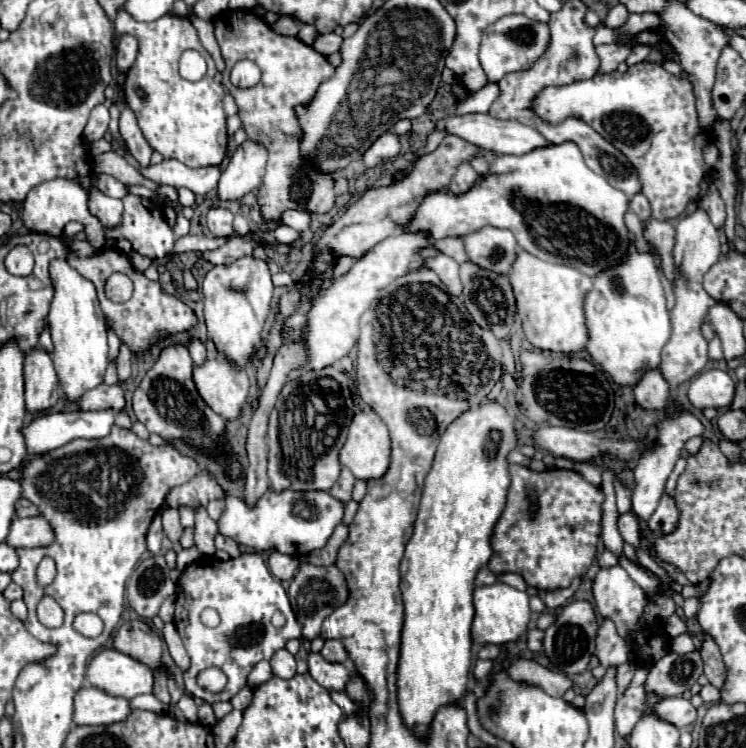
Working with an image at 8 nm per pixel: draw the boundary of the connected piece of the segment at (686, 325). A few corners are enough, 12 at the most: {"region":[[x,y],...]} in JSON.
{"region":[[697,208],[677,224],[675,308],[661,374],[677,390],[707,364],[705,272],[719,234]]}

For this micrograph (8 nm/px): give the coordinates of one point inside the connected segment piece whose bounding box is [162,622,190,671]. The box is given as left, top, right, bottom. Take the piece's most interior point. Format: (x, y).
(175, 646)

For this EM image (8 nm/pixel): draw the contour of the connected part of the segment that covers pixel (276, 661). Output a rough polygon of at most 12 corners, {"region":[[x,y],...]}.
{"region":[[285,648],[269,662],[275,676],[295,676],[295,658]]}

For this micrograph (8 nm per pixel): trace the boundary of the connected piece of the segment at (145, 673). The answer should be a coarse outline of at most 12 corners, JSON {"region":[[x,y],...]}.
{"region":[[117,650],[87,666],[91,686],[123,698],[151,694],[153,668]]}

